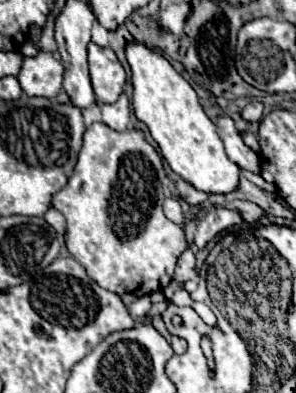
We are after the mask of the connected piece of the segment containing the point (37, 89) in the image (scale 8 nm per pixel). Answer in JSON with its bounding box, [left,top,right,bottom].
[17,52,63,98]

